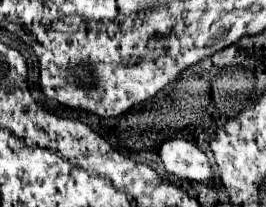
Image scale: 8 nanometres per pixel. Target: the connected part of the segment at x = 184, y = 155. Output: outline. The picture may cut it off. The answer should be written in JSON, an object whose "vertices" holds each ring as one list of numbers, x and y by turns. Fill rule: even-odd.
{"vertices":[[168,138,158,148,158,158,166,170,176,178,196,180,196,182,210,182,212,172,206,154,192,142,184,138]]}

